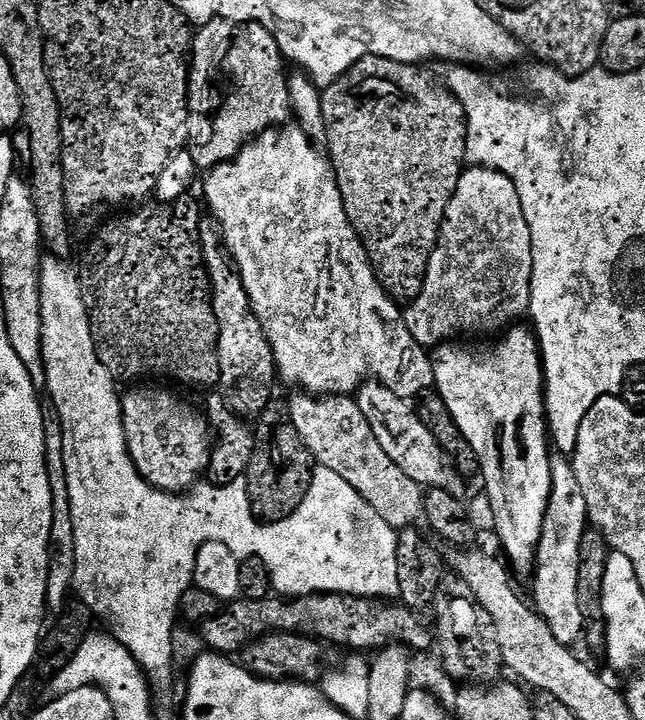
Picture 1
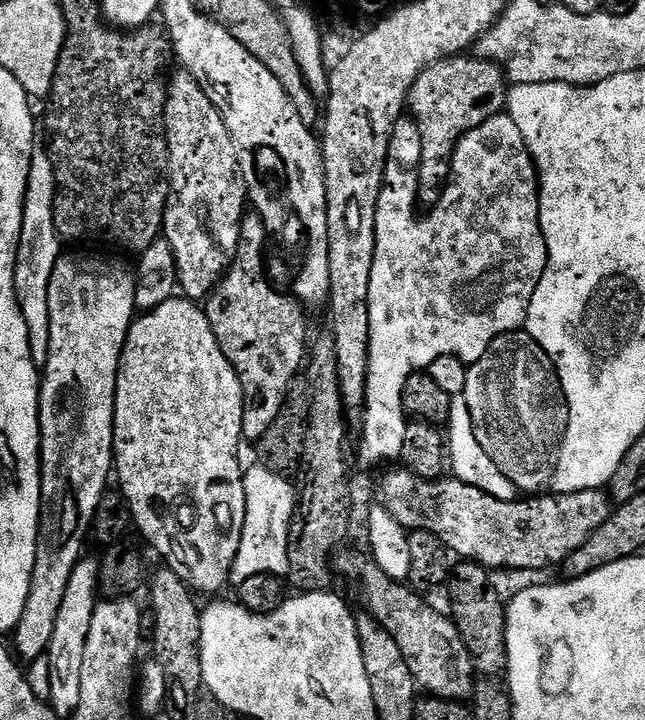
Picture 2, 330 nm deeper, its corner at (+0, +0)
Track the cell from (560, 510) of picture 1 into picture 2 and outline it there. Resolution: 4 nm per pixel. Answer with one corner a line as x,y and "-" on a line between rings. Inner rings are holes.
526,330
507,332
494,338
486,354
470,365
462,395
472,421
472,433
494,466
498,466
498,470
502,470
521,493
536,494
547,489
556,469
556,459
560,456
560,443
566,434
568,403
564,397
564,385
556,373
556,364
546,350
542,350

